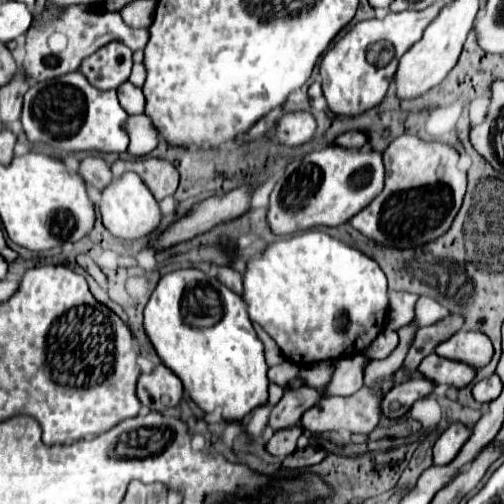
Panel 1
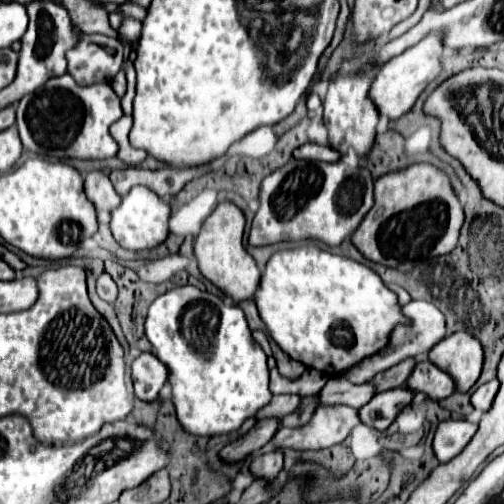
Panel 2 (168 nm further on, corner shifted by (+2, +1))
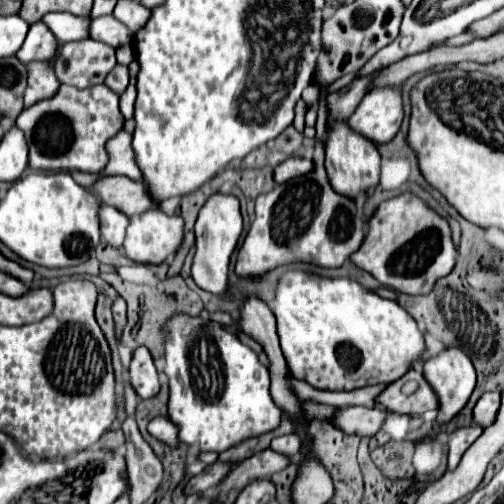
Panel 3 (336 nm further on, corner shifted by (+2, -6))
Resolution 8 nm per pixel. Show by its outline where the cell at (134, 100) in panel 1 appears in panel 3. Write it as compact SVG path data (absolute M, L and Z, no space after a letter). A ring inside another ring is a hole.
M117 64L117 66L109 72L105 84L107 84L115 94L123 94L125 88L127 88L127 84L129 84L129 72L127 72L127 68L121 66L121 64Z

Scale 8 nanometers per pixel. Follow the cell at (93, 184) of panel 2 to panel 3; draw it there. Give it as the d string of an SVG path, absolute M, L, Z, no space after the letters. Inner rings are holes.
M101 204L99 206L99 222L101 222L101 236L115 248L121 248L123 244L123 236L125 236L125 228L127 228L127 216L123 212L119 212L113 206Z

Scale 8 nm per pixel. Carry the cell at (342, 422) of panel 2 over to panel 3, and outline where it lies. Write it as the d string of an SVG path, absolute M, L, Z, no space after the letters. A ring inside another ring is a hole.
M265 448L261 452L255 452L253 456L245 458L237 466L233 466L233 470L227 474L227 478L221 484L223 490L219 494L219 500L225 502L233 488L243 488L249 480L255 480L261 476L273 476L275 472L281 472L289 464L291 464L291 458L287 458L281 452L275 452L273 448Z

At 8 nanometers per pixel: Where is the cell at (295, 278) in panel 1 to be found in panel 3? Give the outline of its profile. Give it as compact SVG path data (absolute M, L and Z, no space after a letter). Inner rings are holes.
M299 268L287 270L275 288L273 314L277 318L277 336L289 372L319 390L355 390L379 382L391 384L399 380L409 370L409 364L425 352L423 330L395 300L381 298L349 278L325 278Z

